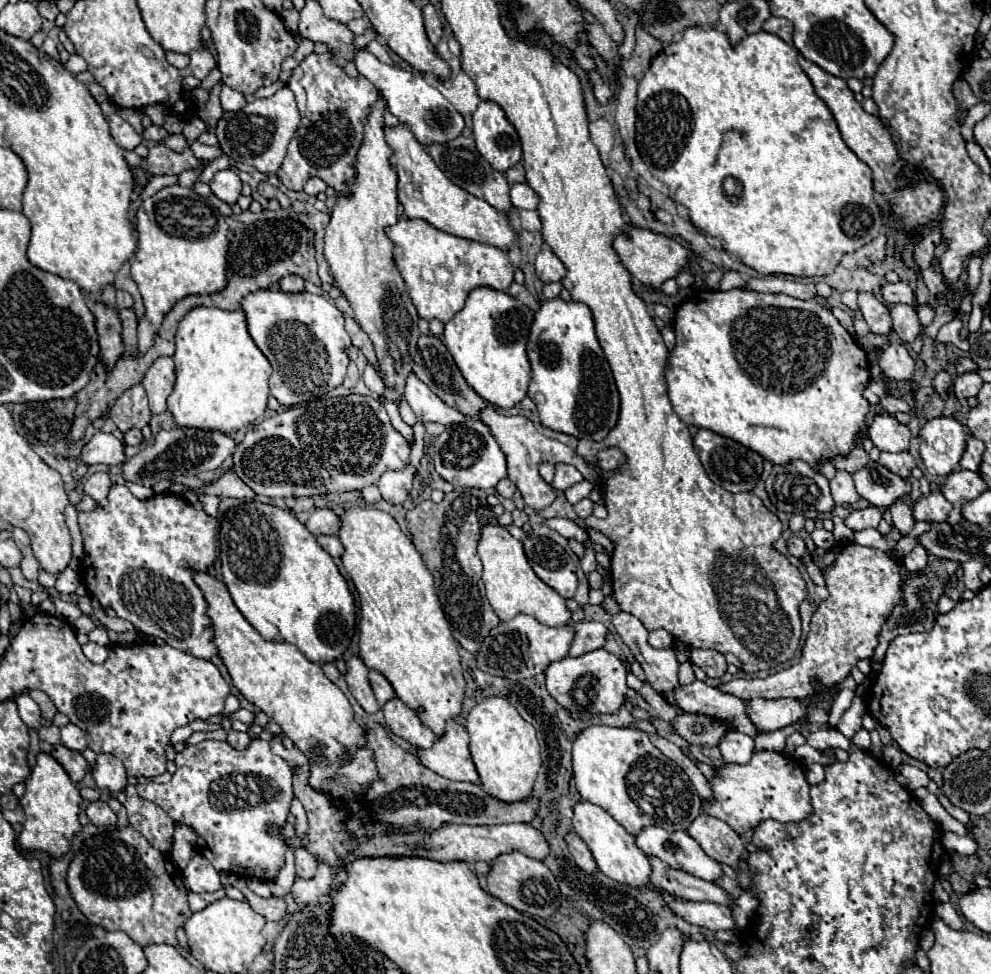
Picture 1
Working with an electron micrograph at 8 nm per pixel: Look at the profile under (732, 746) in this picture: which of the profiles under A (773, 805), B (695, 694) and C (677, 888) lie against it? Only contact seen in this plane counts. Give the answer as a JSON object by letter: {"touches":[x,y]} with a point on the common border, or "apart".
{"A":{"touches":[739,763]},"B":{"touches":[742,733]},"C":"apart"}

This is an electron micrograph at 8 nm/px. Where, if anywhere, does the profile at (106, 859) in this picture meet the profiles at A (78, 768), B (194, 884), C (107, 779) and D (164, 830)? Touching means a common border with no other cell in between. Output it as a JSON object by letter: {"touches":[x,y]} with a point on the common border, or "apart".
{"A":"apart","B":{"touches":[183,882]},"C":"apart","D":{"touches":[147,839]}}

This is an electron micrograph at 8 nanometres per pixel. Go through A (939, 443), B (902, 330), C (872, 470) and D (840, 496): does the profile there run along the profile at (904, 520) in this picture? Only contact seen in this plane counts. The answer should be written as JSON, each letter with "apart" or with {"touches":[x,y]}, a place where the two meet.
{"A":"apart","B":"apart","C":{"touches":[895,499]},"D":"apart"}

